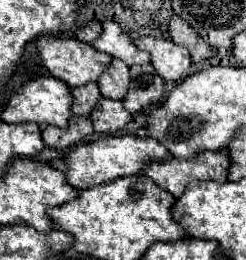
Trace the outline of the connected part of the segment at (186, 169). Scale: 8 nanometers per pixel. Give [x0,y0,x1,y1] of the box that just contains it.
[146,152,230,198]

